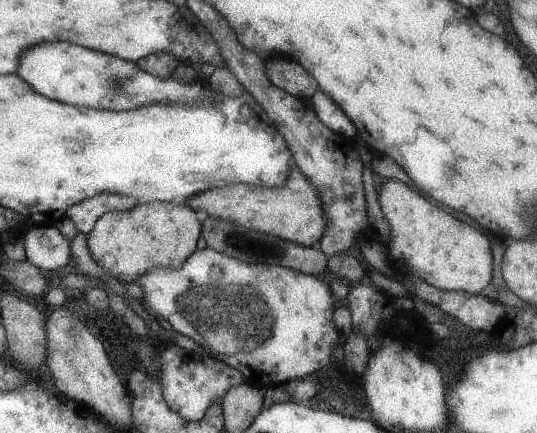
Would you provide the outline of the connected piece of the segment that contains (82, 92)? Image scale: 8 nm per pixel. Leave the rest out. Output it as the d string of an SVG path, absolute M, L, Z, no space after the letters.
M65 41L55 43L43 43L33 49L25 51L25 57L21 57L21 65L17 67L17 77L28 82L29 87L35 91L53 99L77 107L88 107L107 111L127 111L139 105L147 103L191 103L203 93L209 93L207 87L193 85L181 85L185 81L175 81L173 75L165 79L151 77L135 63L121 58L97 53L79 45L71 45Z

